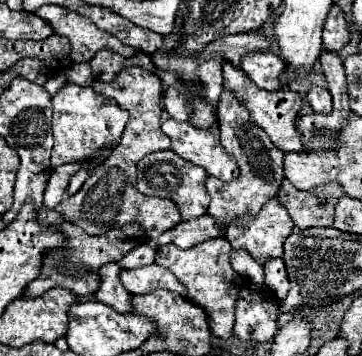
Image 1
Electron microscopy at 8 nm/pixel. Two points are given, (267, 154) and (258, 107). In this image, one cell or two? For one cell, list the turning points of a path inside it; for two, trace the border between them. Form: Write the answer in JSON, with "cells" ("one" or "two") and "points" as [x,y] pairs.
{"cells":"two","points":[[223,91],[234,94],[238,102],[248,109],[250,120],[266,132],[267,137],[270,137],[276,148],[283,150],[285,153]]}

